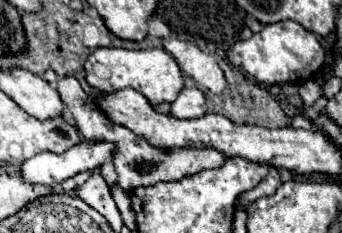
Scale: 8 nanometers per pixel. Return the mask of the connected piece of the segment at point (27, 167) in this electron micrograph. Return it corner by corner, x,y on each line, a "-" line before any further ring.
84,140
76,148
64,152
62,156
42,152
24,160
20,164
20,176
28,184
42,184
54,188
56,184
62,184
64,180
84,170
92,170
110,160
112,160
112,144
108,142
92,144

